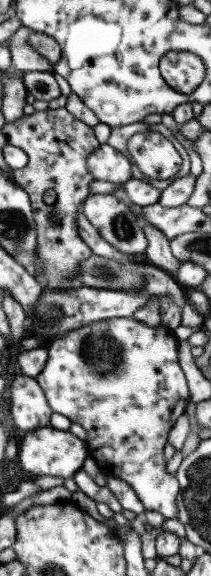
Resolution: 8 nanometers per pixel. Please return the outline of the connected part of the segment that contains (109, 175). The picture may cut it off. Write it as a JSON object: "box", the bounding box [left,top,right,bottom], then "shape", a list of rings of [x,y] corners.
{"box":[86,143,130,184],"shape":[[[108,143],[98,145],[98,148],[86,156],[86,167],[92,177],[118,184],[130,179],[130,163],[130,160]]]}

